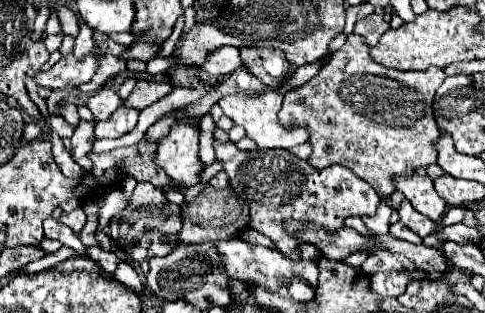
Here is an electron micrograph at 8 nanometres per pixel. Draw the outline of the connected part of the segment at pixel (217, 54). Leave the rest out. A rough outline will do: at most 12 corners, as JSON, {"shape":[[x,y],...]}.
{"shape":[[237,47],[211,51],[201,71],[229,75],[243,63]]}

